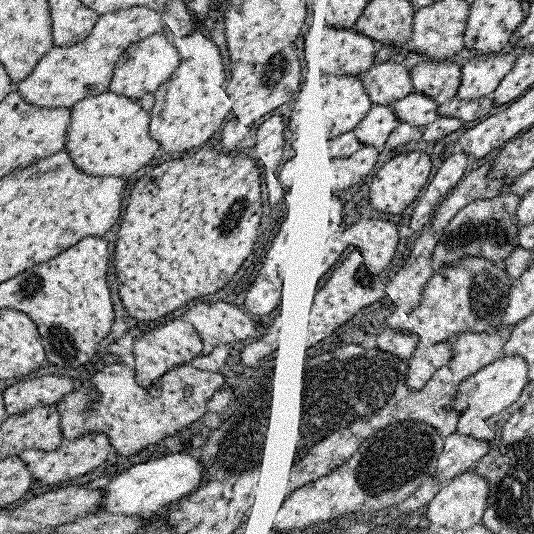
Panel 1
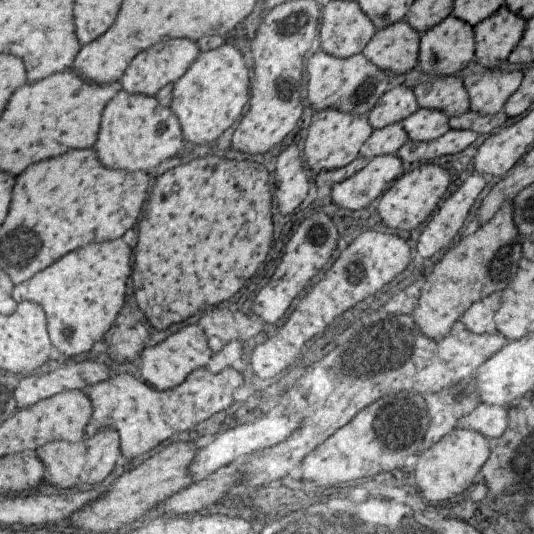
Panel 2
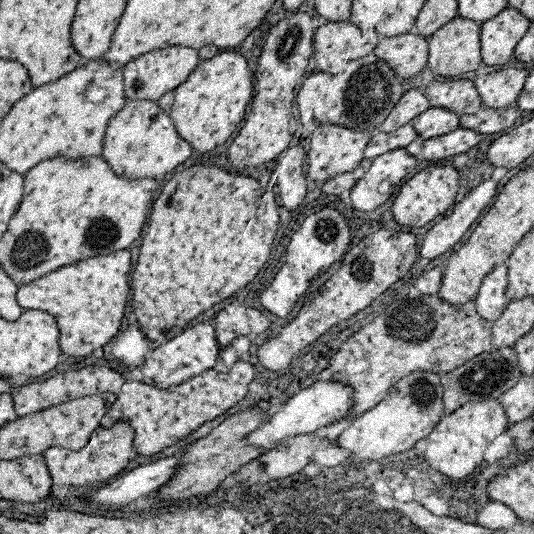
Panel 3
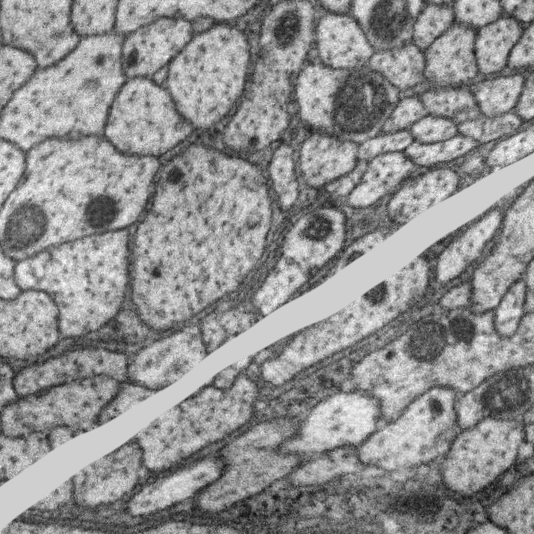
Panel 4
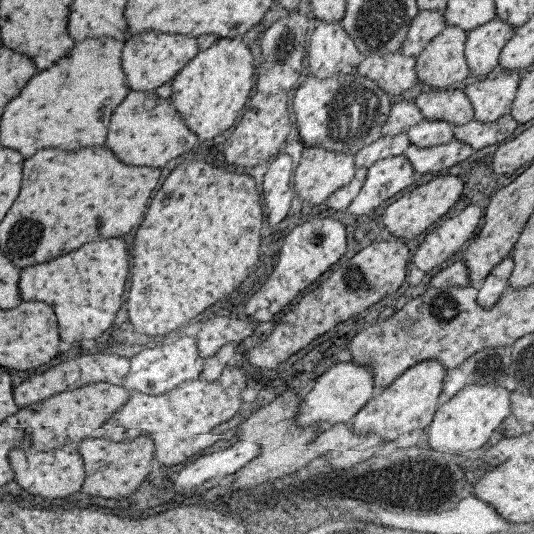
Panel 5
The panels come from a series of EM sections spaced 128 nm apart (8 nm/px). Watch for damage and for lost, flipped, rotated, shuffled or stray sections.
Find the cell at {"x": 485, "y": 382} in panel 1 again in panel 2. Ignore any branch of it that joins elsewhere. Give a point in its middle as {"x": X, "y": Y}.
{"x": 510, "y": 372}

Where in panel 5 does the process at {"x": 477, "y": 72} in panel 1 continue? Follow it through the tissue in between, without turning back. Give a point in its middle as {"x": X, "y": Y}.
{"x": 491, "y": 100}

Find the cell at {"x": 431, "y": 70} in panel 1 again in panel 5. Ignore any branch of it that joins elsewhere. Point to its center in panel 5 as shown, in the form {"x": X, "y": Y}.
{"x": 453, "y": 107}

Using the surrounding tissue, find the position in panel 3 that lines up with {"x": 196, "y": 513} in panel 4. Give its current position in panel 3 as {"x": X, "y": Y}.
{"x": 196, "y": 497}

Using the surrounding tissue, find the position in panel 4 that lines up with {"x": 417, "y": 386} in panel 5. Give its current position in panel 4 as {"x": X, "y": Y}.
{"x": 441, "y": 406}

